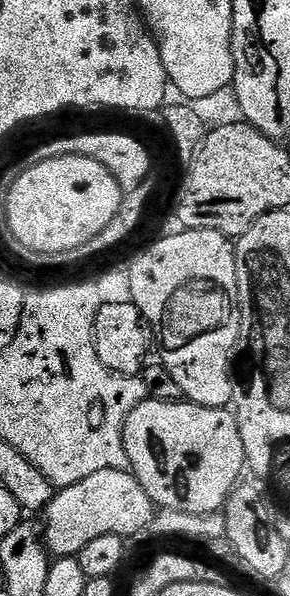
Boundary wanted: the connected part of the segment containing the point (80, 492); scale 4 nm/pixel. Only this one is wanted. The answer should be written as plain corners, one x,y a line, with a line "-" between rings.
125,468
99,470
99,474
91,474
91,478
75,482
75,486
54,491
53,501
43,513
45,544
54,557
77,557
83,546
87,546
94,538
103,538
103,534
132,538
136,532
148,526
153,512
153,499
147,490
143,490
132,471

